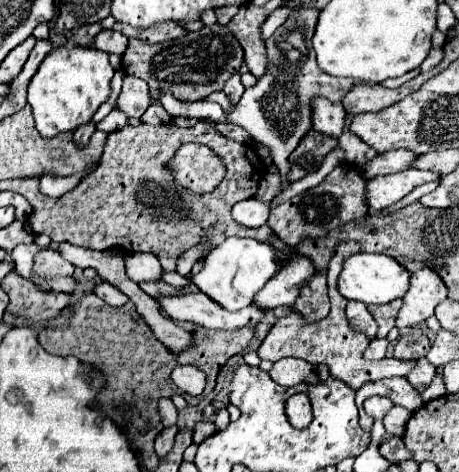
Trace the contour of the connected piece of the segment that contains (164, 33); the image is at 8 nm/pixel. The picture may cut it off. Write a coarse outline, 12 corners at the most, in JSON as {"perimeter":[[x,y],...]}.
{"perimeter":[[160,23],[148,29],[114,25],[126,37],[146,43],[162,43],[188,33],[178,23]]}

